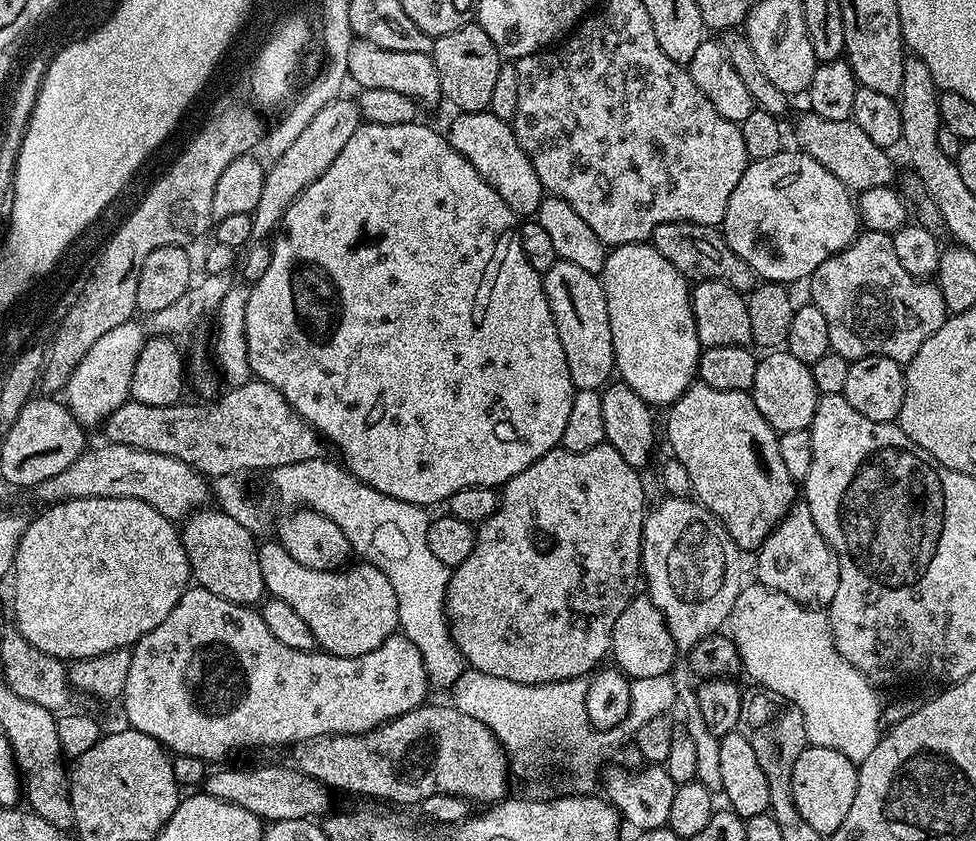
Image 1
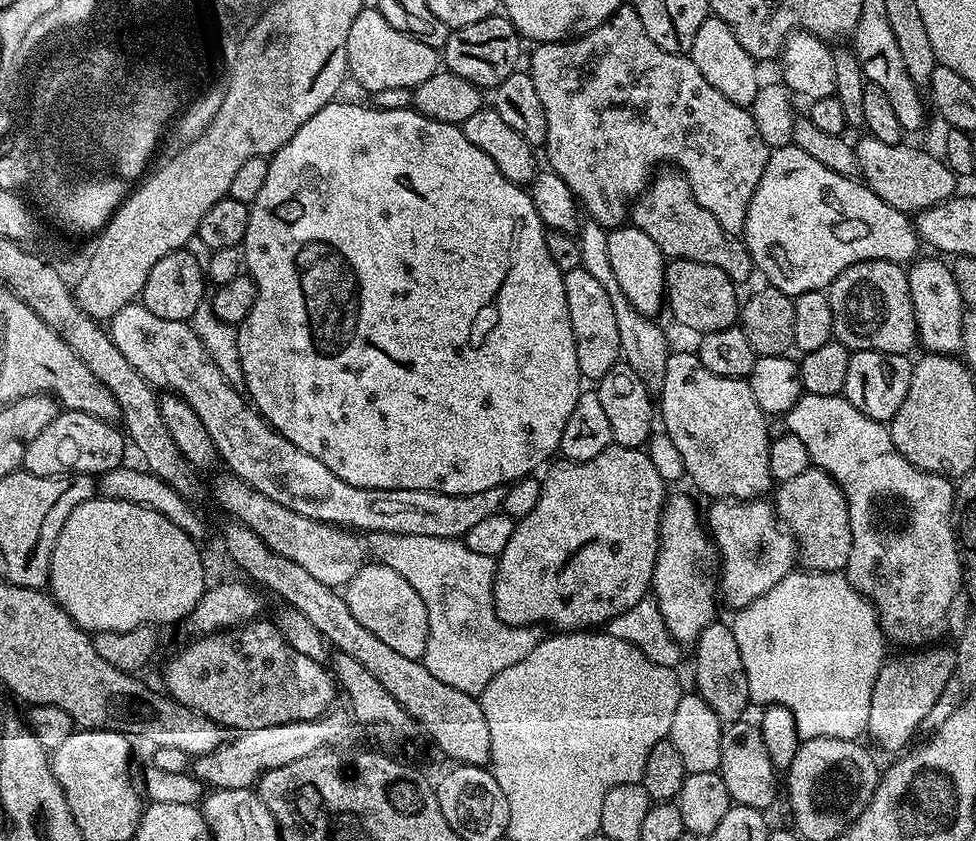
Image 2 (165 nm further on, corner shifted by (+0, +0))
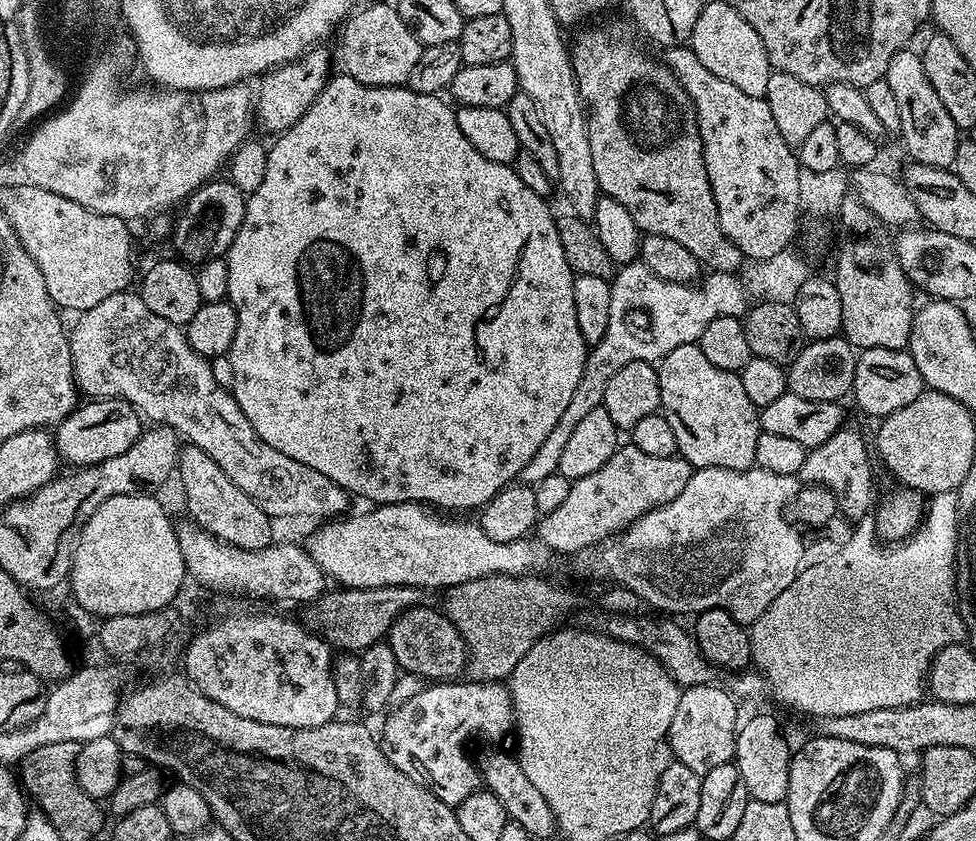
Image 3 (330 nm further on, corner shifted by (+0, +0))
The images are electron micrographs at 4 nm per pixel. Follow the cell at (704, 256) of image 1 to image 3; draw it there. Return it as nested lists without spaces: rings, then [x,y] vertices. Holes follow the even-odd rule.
[[[589,23],[577,31],[581,32],[576,36],[576,48],[574,44],[570,55],[580,99],[587,105],[590,154],[594,158],[594,174],[598,174],[601,193],[614,198],[614,202],[622,202],[641,233],[662,234],[679,242],[705,269],[739,273],[740,263],[745,263],[746,258],[738,246],[722,234],[692,100],[663,59],[656,57],[655,60],[631,40],[633,29],[627,23],[596,23]]]

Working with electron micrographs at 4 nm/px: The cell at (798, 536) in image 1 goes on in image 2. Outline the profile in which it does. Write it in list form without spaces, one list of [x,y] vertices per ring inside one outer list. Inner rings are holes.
[[[813,466],[802,470],[802,474],[798,474],[795,478],[790,478],[790,482],[779,484],[775,492],[774,507],[777,517],[796,542],[799,563],[805,569],[814,572],[843,573],[848,567],[848,559],[850,558],[852,530],[850,528],[850,510],[844,497],[844,491],[838,486],[834,477]]]

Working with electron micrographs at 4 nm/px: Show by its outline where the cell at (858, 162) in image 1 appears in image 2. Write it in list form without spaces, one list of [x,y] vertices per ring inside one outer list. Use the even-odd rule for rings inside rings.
[[[867,134],[861,136],[861,140],[855,141],[854,144],[859,175],[862,177],[863,183],[867,184],[870,190],[874,190],[874,194],[878,194],[878,198],[882,198],[882,202],[894,206],[894,210],[915,214],[943,204],[944,201],[957,195],[958,177],[948,169],[948,165],[939,155],[931,156],[930,153],[923,152],[920,148],[911,148],[908,142],[891,144],[890,142],[878,142],[878,138]]]

